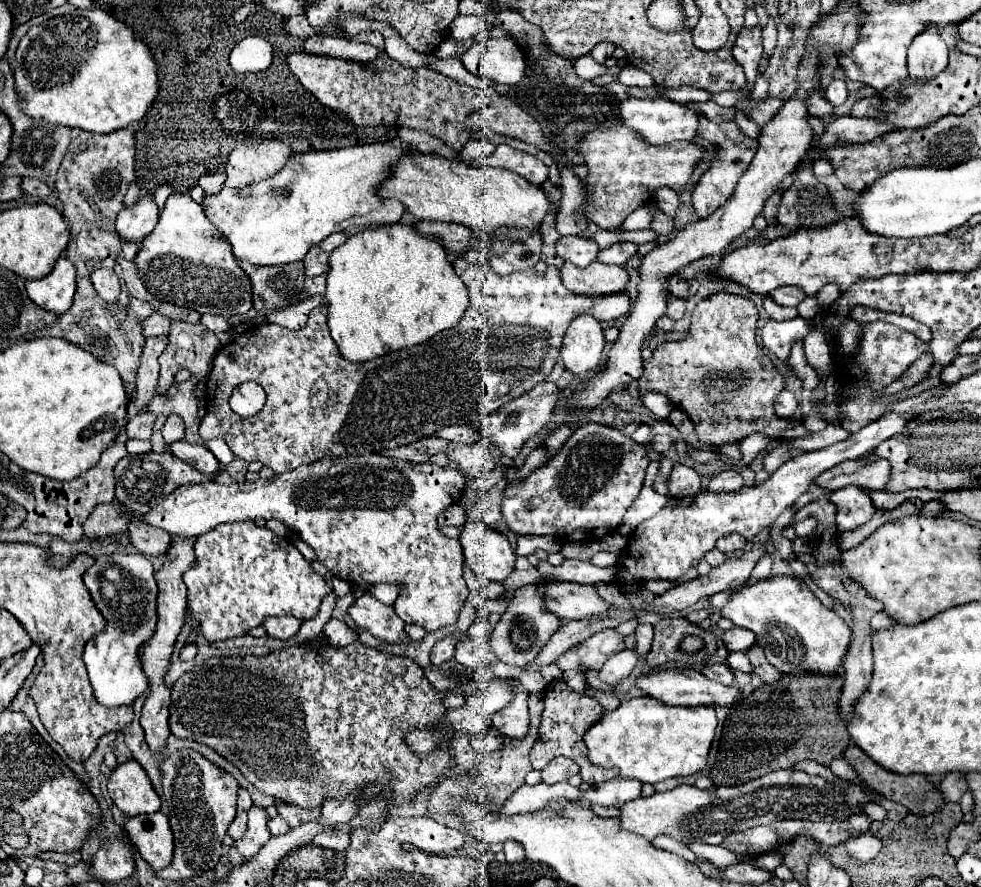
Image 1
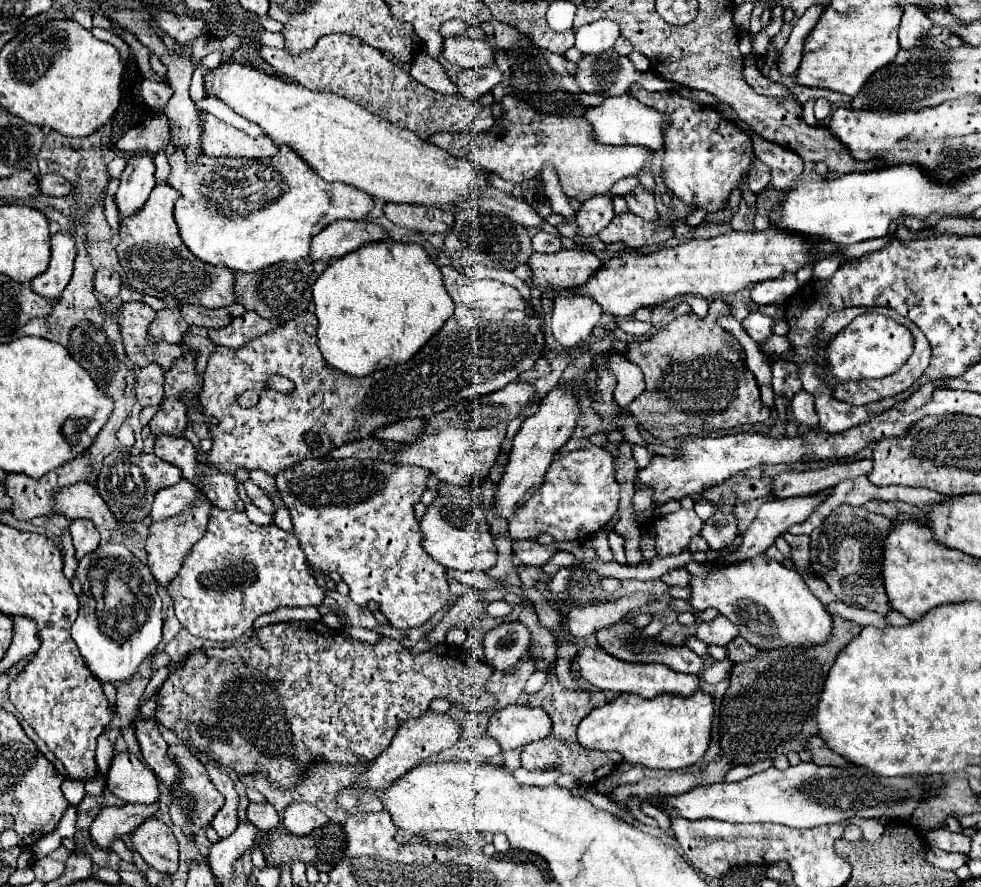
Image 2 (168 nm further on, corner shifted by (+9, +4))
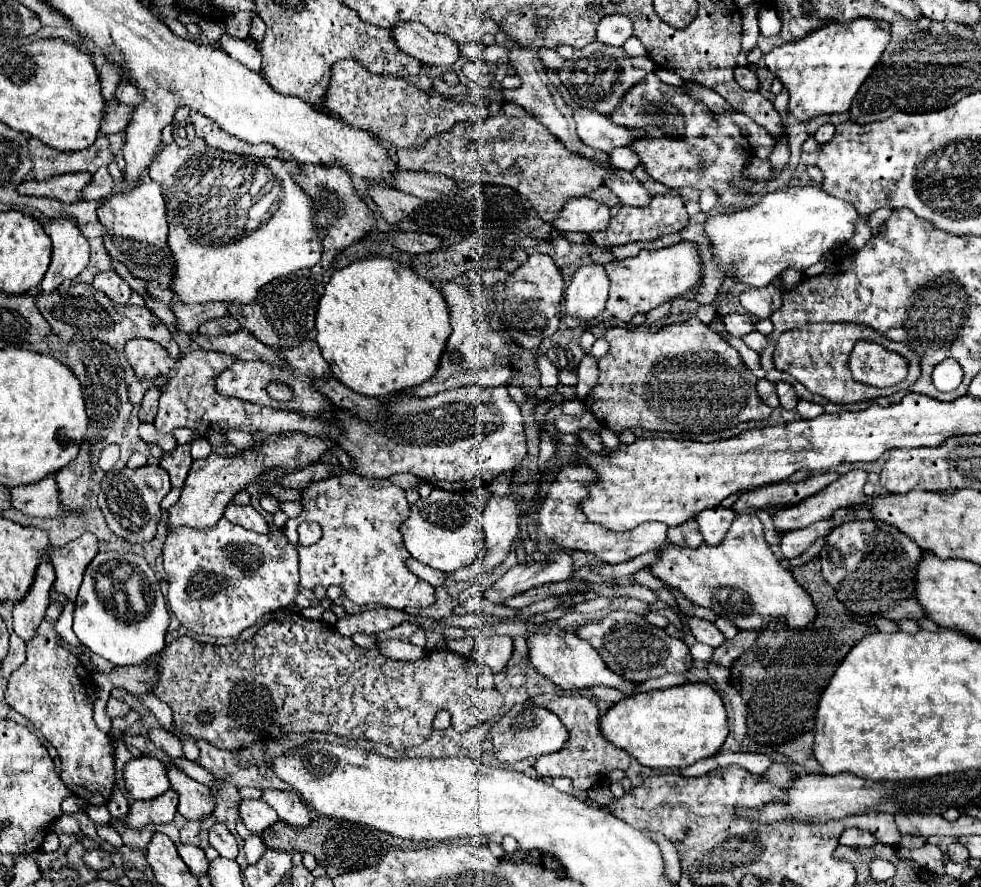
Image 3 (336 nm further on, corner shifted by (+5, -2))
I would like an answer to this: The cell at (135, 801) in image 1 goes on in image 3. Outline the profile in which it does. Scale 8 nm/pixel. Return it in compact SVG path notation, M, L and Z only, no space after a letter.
M138 757L124 767L126 789L134 799L154 799L168 791L170 779L162 761L156 757Z

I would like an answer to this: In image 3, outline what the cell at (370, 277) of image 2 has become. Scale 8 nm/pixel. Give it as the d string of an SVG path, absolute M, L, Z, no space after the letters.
M372 257L334 271L318 305L316 341L334 379L360 395L386 397L416 387L436 373L438 361L452 333L448 317L448 305L432 283L418 279L418 275L410 273L410 267L396 267L392 259Z

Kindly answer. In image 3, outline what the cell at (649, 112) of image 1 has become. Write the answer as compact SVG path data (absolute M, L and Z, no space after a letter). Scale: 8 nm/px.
M574 111L574 121L578 127L578 137L584 145L610 153L614 147L624 147L632 143L642 131L630 131L624 127L616 127L608 115L594 115L592 111Z

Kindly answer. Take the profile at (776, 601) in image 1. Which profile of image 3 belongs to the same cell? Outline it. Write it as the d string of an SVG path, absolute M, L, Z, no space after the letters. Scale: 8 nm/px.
M736 515L730 531L726 533L720 545L702 543L700 547L690 549L666 541L664 547L658 549L658 553L660 553L658 561L650 565L650 573L654 577L658 577L662 583L666 583L672 589L678 589L694 605L708 607L716 615L730 619L738 629L754 629L760 633L774 619L784 621L788 627L806 627L814 621L816 611L812 599L806 595L802 587L798 587L792 573L780 565L778 557L772 553L770 545L764 539L762 523L756 515Z

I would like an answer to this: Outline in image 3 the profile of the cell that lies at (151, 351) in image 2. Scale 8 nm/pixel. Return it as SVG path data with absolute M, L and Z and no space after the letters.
M66 283L62 287L58 287L58 291L40 293L36 297L36 303L38 303L38 309L44 315L44 319L50 323L52 331L62 341L70 343L70 341L82 341L82 339L98 339L98 341L110 345L118 353L120 365L125 372L124 380L128 387L128 397L133 405L139 405L148 389L152 386L165 385L167 379L164 377L158 377L154 380L138 379L123 352L126 341L130 341L130 339L152 339L152 341L160 343L172 359L181 357L178 345L172 339L168 327L150 309L138 307L138 305L116 305L102 291L96 291L88 283Z

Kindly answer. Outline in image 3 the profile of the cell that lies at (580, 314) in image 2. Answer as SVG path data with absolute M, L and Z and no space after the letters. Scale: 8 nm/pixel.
M582 263L566 289L566 311L570 317L588 321L598 317L608 299L608 275L602 263Z

